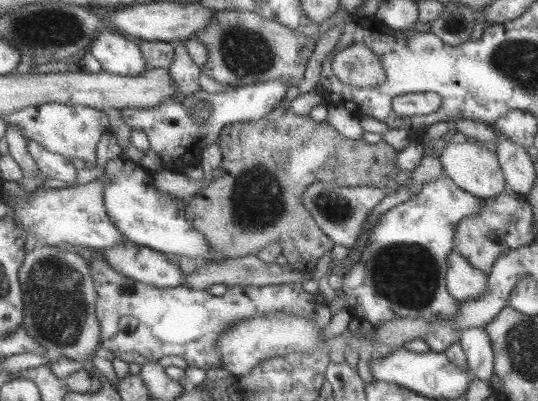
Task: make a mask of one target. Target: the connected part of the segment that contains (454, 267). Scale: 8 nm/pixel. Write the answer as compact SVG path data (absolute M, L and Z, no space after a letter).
M451 249L447 259L446 287L457 301L470 301L484 295L488 287L489 275L472 267L465 257Z

